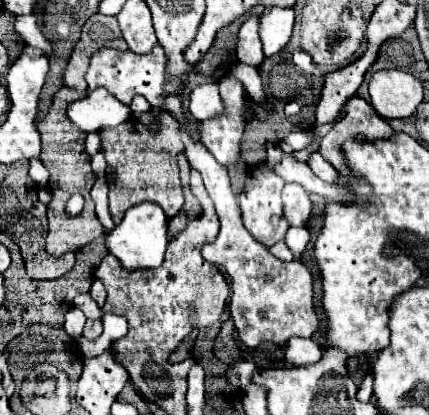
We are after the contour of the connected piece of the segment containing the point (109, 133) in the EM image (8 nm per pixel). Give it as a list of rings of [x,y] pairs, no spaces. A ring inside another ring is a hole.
[[[160,112],[156,118],[158,130],[150,130],[146,124],[136,122],[136,118],[126,120],[114,130],[100,130],[102,146],[100,154],[106,158],[106,180],[110,186],[110,212],[114,224],[120,224],[124,212],[140,202],[156,202],[162,206],[168,218],[176,216],[184,206],[182,184],[178,176],[176,156],[184,150],[178,122],[168,114]]]

